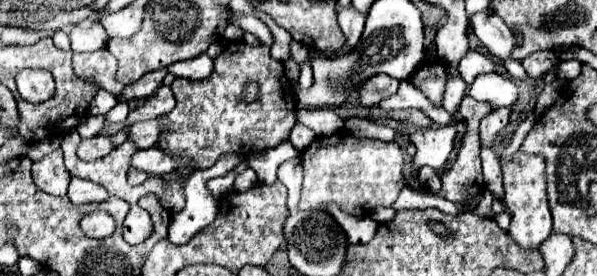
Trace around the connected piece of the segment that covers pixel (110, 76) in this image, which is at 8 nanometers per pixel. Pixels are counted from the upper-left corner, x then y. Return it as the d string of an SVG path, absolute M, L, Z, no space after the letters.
M99 49L93 53L75 53L72 65L80 78L96 79L101 85L101 89L105 89L109 93L113 93L113 89L117 89L115 95L119 95L125 87L115 79L113 71L117 71L117 59L107 49Z

